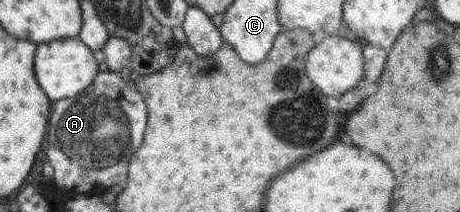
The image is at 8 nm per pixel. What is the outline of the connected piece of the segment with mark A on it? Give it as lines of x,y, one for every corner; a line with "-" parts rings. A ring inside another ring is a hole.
109,71
95,75
91,86
73,99
53,102
53,113
48,120
46,161
54,169
54,180
63,190
75,190
77,196
104,191
112,185
125,185
128,161
143,143
147,129
147,106
141,93
131,81

